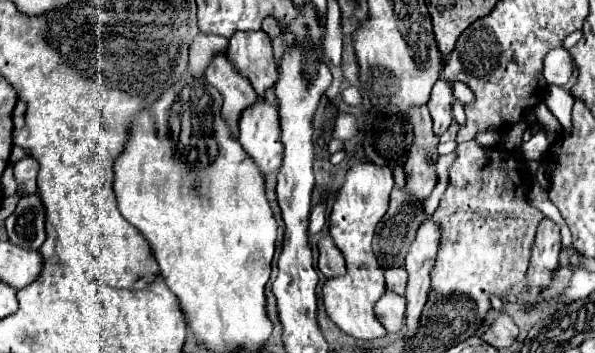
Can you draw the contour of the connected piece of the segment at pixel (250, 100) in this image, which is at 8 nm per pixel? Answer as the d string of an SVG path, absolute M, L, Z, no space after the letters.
M216 54L214 60L208 64L206 80L220 92L220 96L224 100L222 120L226 120L226 124L232 132L232 138L236 138L240 132L238 130L240 116L242 116L244 108L248 108L260 100L258 94L254 92L250 82L236 72L236 68L226 60L224 54Z

